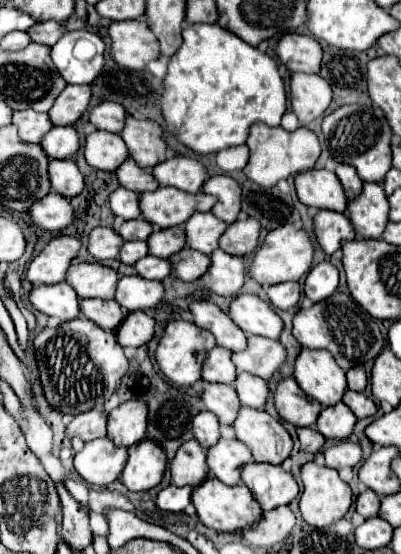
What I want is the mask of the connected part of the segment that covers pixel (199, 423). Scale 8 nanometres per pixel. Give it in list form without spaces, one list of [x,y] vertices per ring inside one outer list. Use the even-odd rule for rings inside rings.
[[[199,412],[195,418],[193,418],[193,434],[195,434],[195,440],[207,450],[211,448],[213,444],[217,444],[217,440],[221,438],[219,434],[219,422],[217,422],[217,416],[213,412]]]

